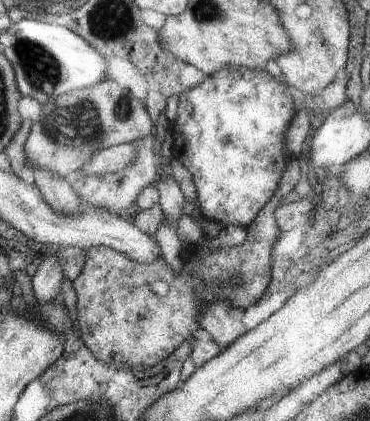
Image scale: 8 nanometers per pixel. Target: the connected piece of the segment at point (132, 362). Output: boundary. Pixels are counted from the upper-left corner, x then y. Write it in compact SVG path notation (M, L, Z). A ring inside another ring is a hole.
M298 158L284 168L273 196L247 225L247 236L239 245L209 249L205 234L181 257L193 267L174 273L159 254L153 262L141 264L112 248L97 245L85 250L80 273L71 281L76 294L78 329L83 345L109 365L148 368L168 357L197 328L195 315L208 303L224 298L234 307L246 309L257 302L269 282L272 245L280 235L273 211L300 179ZM154 281L167 282L168 291L158 295L150 288Z

